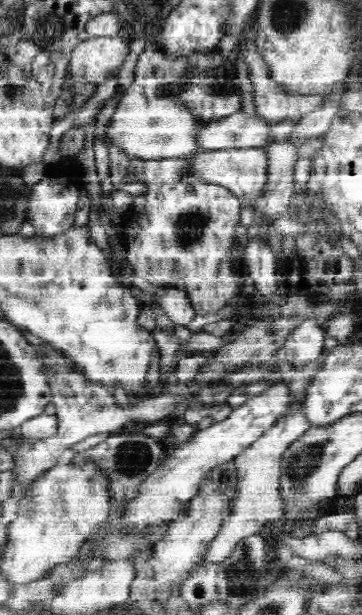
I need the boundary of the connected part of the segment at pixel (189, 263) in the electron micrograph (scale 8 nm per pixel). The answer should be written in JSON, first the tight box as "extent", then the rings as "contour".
{"extent":[115,157,243,315],"contour":[[[183,157],[162,159],[134,158],[126,168],[126,180],[144,184],[143,198],[145,205],[141,212],[121,214],[115,230],[121,240],[126,256],[135,276],[147,280],[158,289],[172,289],[183,292],[195,308],[196,315],[215,313],[231,301],[239,291],[243,280],[243,270],[237,273],[228,266],[228,259],[233,254],[236,236],[235,226],[239,222],[240,198],[231,189],[220,184],[195,180],[188,175]]]}

